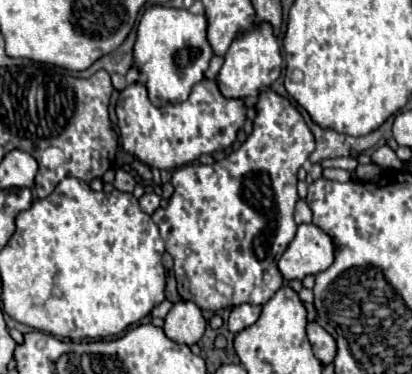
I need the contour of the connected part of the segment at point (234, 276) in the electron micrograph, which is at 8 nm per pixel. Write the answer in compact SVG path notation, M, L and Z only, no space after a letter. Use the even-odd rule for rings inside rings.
M274 90L260 94L256 118L246 142L214 164L186 164L172 174L174 194L166 208L158 208L152 220L158 224L166 250L174 258L174 274L182 300L192 300L202 310L218 312L238 304L266 304L284 286L278 260L296 234L294 206L298 202L298 170L314 150L314 136L292 102ZM230 286L232 294L224 290Z

